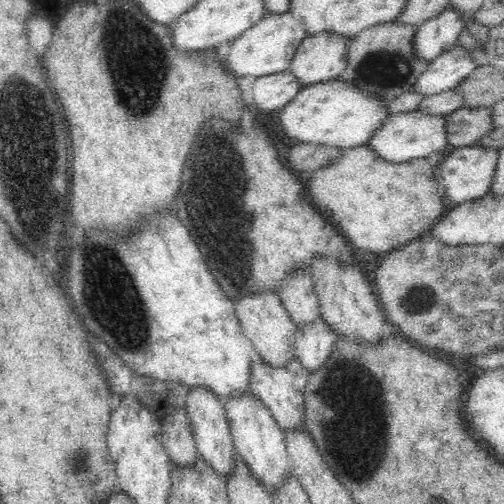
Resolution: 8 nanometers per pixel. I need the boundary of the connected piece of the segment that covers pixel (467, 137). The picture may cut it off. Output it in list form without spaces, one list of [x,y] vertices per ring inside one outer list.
[[[458,108],[445,116],[447,144],[454,147],[473,146],[474,141],[492,130],[492,108]]]

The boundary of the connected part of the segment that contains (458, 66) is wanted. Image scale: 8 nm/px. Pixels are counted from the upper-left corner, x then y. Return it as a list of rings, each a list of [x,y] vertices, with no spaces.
[[[456,44],[450,51],[437,56],[427,64],[427,69],[418,76],[410,91],[423,99],[455,89],[476,67],[468,51]]]

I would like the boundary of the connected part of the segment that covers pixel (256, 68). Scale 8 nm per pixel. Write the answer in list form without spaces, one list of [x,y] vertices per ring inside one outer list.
[[[293,12],[266,14],[252,28],[248,28],[239,38],[231,42],[223,64],[227,73],[236,78],[243,76],[260,78],[260,76],[278,74],[289,68],[296,48],[306,37],[304,24],[293,15]]]

